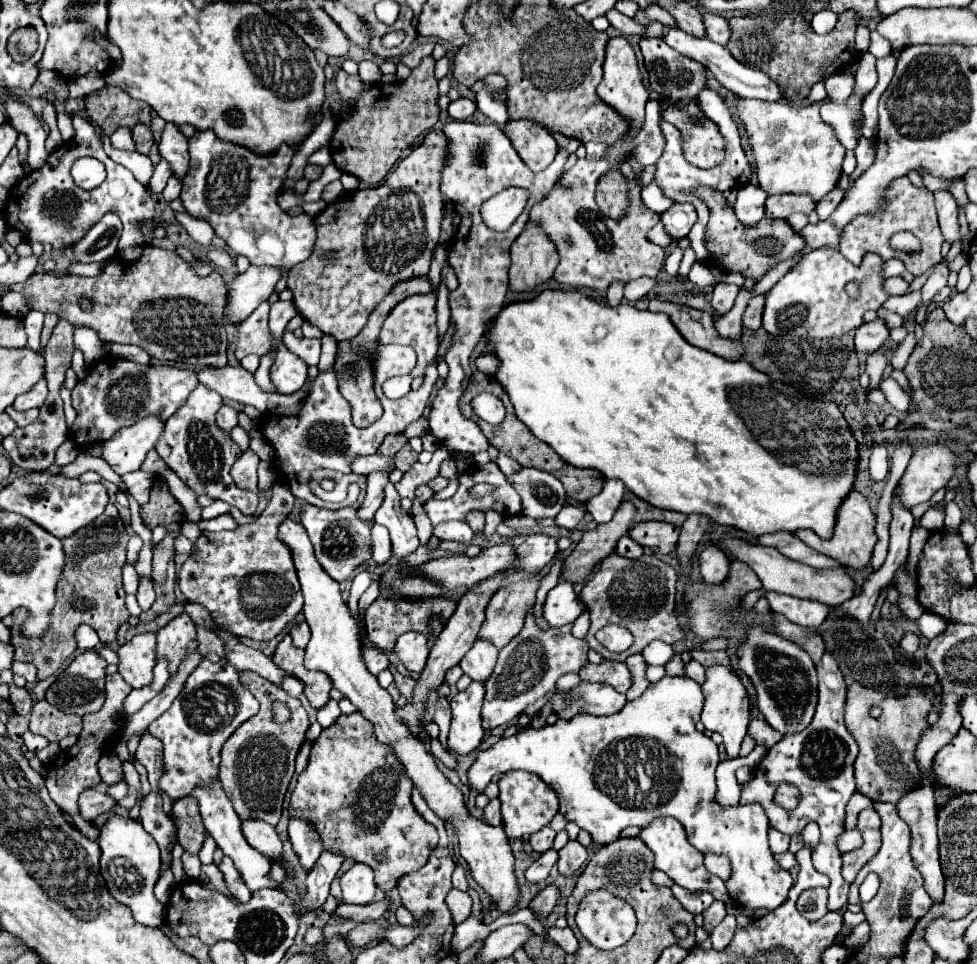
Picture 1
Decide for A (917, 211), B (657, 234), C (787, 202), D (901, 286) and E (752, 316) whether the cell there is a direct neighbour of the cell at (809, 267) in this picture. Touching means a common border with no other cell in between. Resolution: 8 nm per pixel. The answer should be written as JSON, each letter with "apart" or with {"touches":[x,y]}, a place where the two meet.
{"A":{"touches":[862,258]},"B":"apart","C":"apart","D":{"touches":[884,288]},"E":{"touches":[762,310]}}

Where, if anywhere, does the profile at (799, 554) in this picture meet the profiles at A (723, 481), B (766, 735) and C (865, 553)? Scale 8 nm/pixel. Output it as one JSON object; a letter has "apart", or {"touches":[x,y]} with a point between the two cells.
{"A":{"touches":[774,531]},"B":"apart","C":{"touches":[817,549]}}

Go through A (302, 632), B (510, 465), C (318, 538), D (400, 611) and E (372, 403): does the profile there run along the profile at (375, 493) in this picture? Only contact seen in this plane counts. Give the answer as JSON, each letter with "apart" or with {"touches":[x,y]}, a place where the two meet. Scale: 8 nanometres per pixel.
{"A":"apart","B":"apart","C":{"touches":[361,516]},"D":"apart","E":"apart"}

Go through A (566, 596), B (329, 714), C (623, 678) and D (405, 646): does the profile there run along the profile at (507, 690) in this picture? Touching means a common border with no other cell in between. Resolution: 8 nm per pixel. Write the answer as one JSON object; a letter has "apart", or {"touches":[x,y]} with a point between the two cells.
{"A":{"touches":[562,625]},"B":"apart","C":{"touches":[582,667]},"D":"apart"}

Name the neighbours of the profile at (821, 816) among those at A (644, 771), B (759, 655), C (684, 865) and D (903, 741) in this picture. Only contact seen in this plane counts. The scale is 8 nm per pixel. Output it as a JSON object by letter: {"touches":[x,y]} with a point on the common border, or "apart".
{"A":{"touches":[761,808]},"B":{"touches":[815,705]},"C":"apart","D":{"touches":[852,737]}}

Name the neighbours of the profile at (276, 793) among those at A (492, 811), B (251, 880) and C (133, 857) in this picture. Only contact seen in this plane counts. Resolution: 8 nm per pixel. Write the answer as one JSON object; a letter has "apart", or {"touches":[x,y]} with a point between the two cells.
{"A":"apart","B":{"touches":[229,799]},"C":"apart"}

